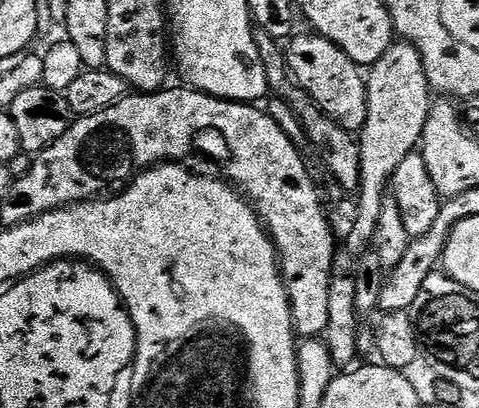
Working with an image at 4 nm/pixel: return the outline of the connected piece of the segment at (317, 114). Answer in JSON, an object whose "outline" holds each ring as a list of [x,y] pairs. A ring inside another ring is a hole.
{"outline":[[[257,24],[252,25],[253,42],[257,43],[257,50],[261,56],[262,65],[265,68],[268,91],[274,96],[281,96],[287,103],[291,104],[292,110],[302,120],[306,134],[310,140],[323,151],[323,162],[336,182],[345,190],[358,191],[360,184],[360,148],[358,141],[352,133],[337,126],[332,119],[324,115],[323,111],[316,106],[315,100],[309,98],[304,88],[295,83],[287,65],[286,53],[271,34],[266,33],[264,28]]]}

